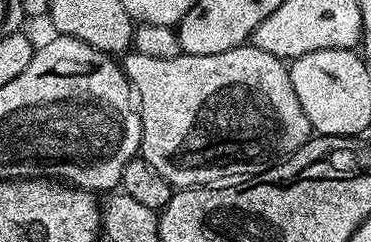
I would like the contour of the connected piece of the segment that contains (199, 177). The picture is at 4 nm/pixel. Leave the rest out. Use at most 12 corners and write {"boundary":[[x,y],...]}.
{"boundary":[[252,44],[121,59],[171,187],[262,174],[312,137]]}

